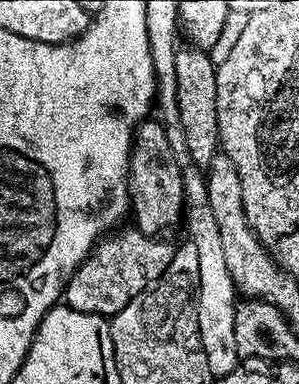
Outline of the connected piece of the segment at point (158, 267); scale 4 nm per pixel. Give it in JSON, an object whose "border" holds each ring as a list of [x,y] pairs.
{"border":[[[136,230],[120,232],[113,234],[118,236],[102,239],[73,275],[66,279],[63,300],[68,307],[111,318],[123,310],[131,298],[143,294],[143,290],[147,290],[165,273],[167,266],[171,266],[174,245],[164,244],[161,238],[144,236]]]}

